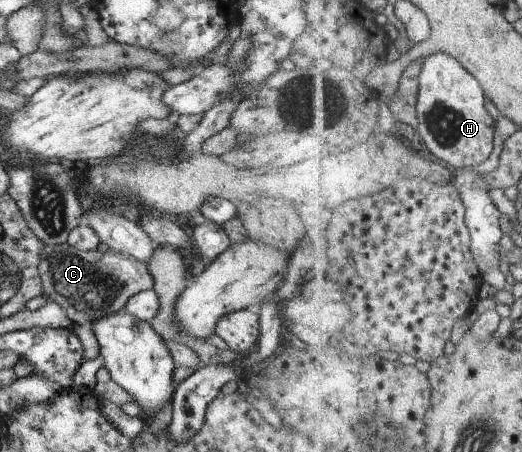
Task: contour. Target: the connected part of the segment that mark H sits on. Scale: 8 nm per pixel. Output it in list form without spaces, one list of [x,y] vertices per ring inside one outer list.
[[[434,53],[425,59],[421,74],[418,77],[420,94],[417,102],[418,128],[417,138],[422,139],[429,151],[452,166],[457,172],[463,169],[482,165],[490,159],[494,151],[494,133],[496,133],[496,121],[492,119],[490,111],[486,109],[485,89],[456,57],[450,53]]]

